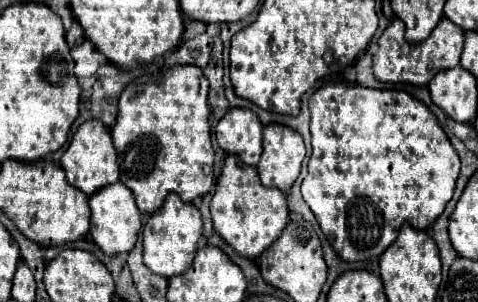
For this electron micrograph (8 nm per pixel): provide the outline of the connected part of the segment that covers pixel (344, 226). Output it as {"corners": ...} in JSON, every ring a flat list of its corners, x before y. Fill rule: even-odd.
{"corners":[[327,84,309,98,309,110,313,154,301,192,341,260,373,260,395,242,403,222,409,222,417,230,425,230,439,218,453,196,461,164,437,118,423,102,399,90,373,90,359,84]]}

